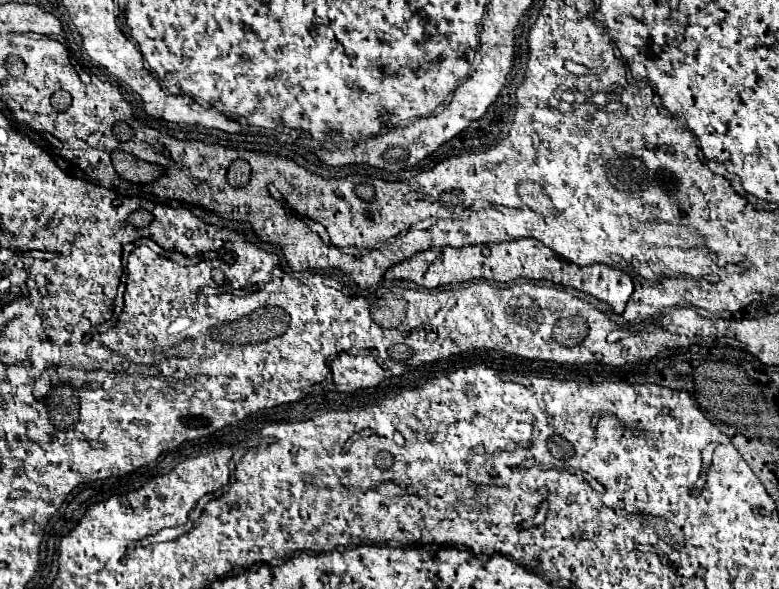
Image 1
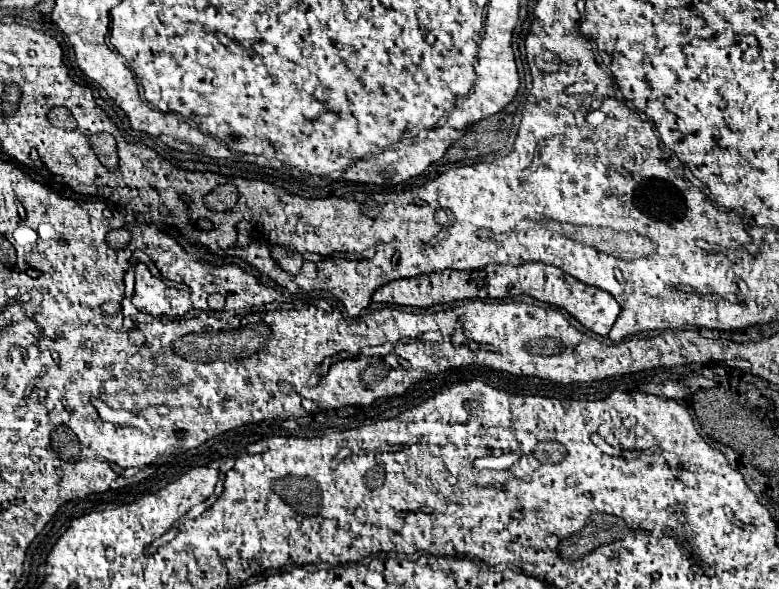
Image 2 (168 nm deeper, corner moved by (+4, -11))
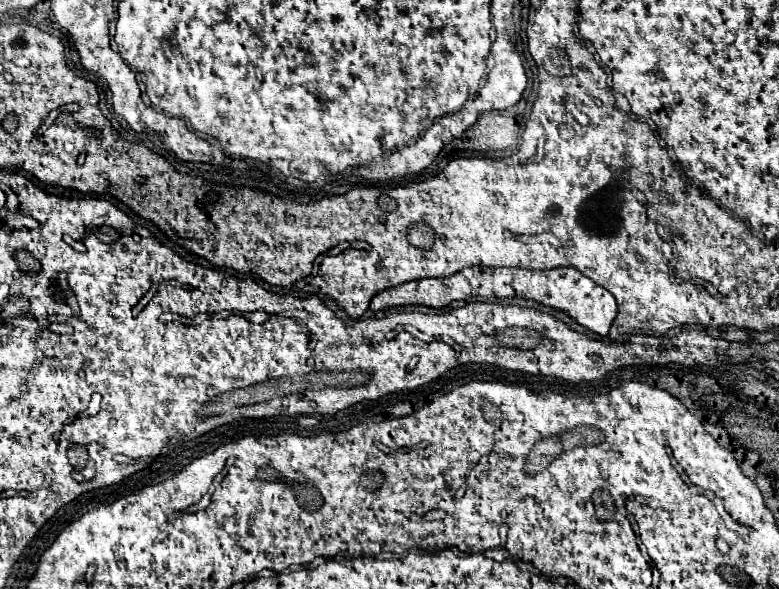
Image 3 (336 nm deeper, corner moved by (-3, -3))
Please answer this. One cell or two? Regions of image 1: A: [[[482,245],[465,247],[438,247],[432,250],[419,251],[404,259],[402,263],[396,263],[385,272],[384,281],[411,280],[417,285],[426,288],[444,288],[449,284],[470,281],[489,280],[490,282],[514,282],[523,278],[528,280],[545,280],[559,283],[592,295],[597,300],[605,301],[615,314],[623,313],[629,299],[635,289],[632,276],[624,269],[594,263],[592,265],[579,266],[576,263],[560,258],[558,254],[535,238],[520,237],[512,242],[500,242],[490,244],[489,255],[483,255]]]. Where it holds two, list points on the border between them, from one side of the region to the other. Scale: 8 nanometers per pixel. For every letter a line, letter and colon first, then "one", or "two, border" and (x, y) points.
A: one

